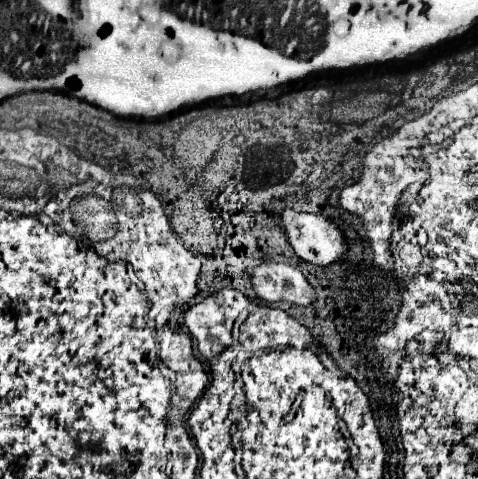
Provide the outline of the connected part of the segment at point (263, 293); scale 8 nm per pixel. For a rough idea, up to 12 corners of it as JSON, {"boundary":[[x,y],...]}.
{"boundary":[[264,262],[252,286],[266,302],[312,306],[314,288],[290,264]]}

